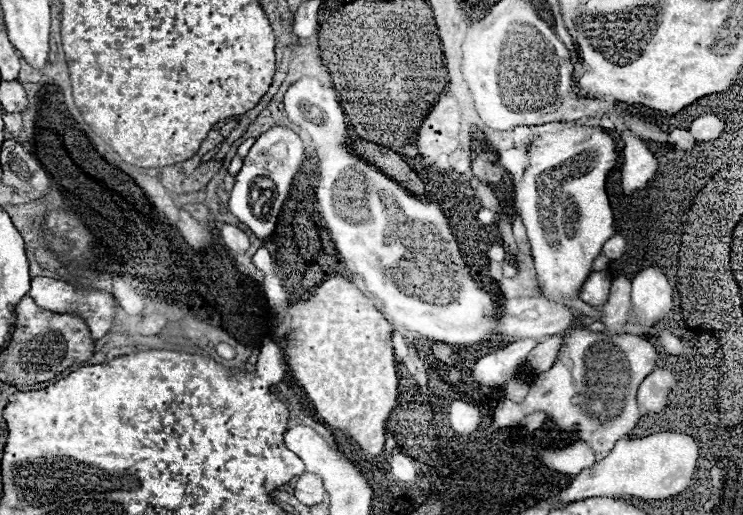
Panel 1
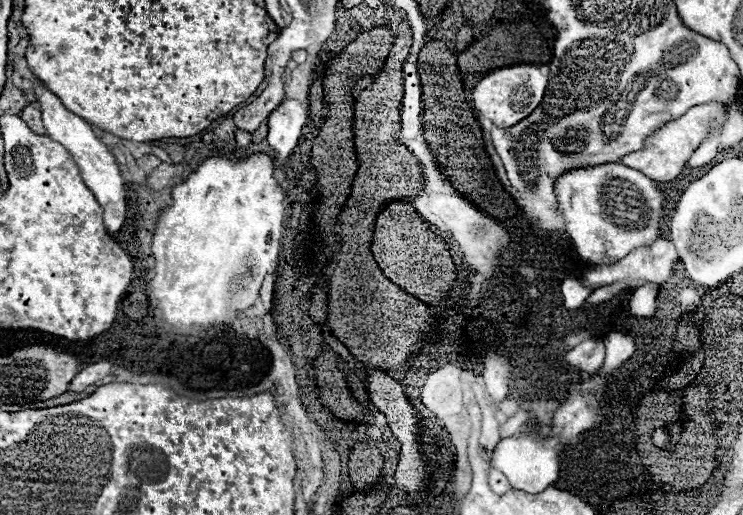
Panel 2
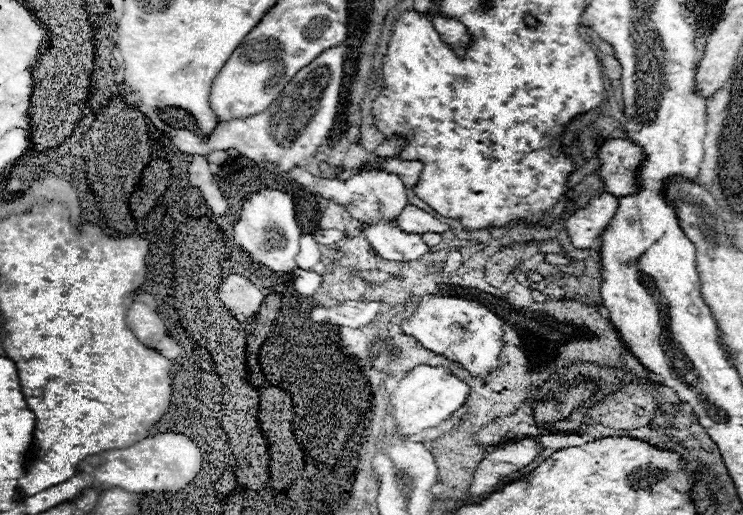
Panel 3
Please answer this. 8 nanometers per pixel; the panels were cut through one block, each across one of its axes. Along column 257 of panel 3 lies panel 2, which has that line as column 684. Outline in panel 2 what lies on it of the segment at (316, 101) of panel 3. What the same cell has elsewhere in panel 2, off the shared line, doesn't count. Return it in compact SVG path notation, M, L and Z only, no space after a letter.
M706 104L706 106L694 106L690 108L682 118L668 122L666 126L662 126L662 130L656 130L650 140L646 142L646 146L634 154L628 154L626 158L622 158L622 164L646 174L648 178L652 178L654 182L670 182L674 180L684 164L688 162L690 154L698 148L698 144L706 138L708 130L710 130L710 120L712 118L720 118L726 114L726 106L724 104Z

